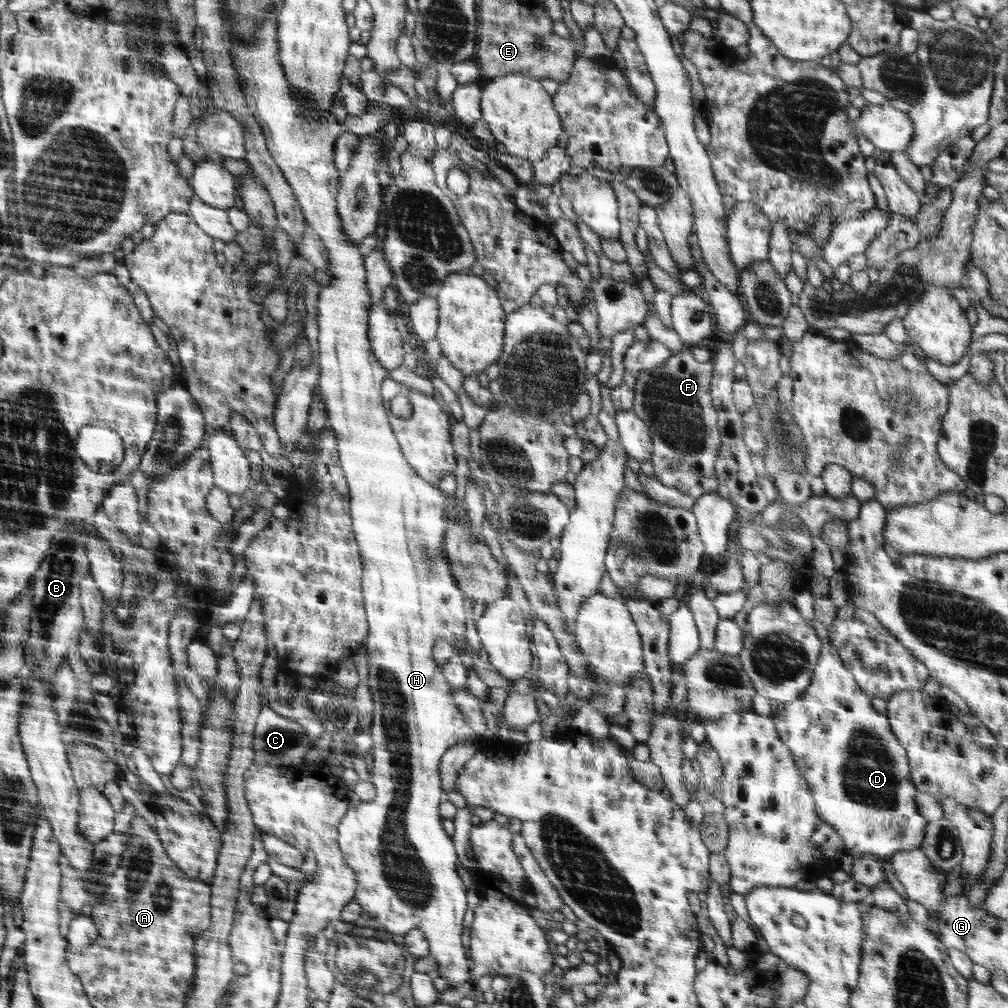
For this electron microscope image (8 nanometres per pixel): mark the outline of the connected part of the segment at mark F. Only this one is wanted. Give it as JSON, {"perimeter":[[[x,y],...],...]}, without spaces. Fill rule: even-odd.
{"perimeter":[[[684,350],[672,355],[667,363],[658,365],[653,369],[642,371],[636,378],[634,387],[634,402],[632,410],[637,413],[650,426],[651,440],[654,442],[654,451],[651,456],[654,474],[664,486],[675,488],[692,498],[706,495],[709,492],[718,492],[718,479],[716,478],[715,462],[718,458],[718,449],[721,441],[716,428],[716,412],[712,408],[711,376],[713,375],[713,362],[704,364],[692,358],[692,352]]]}

